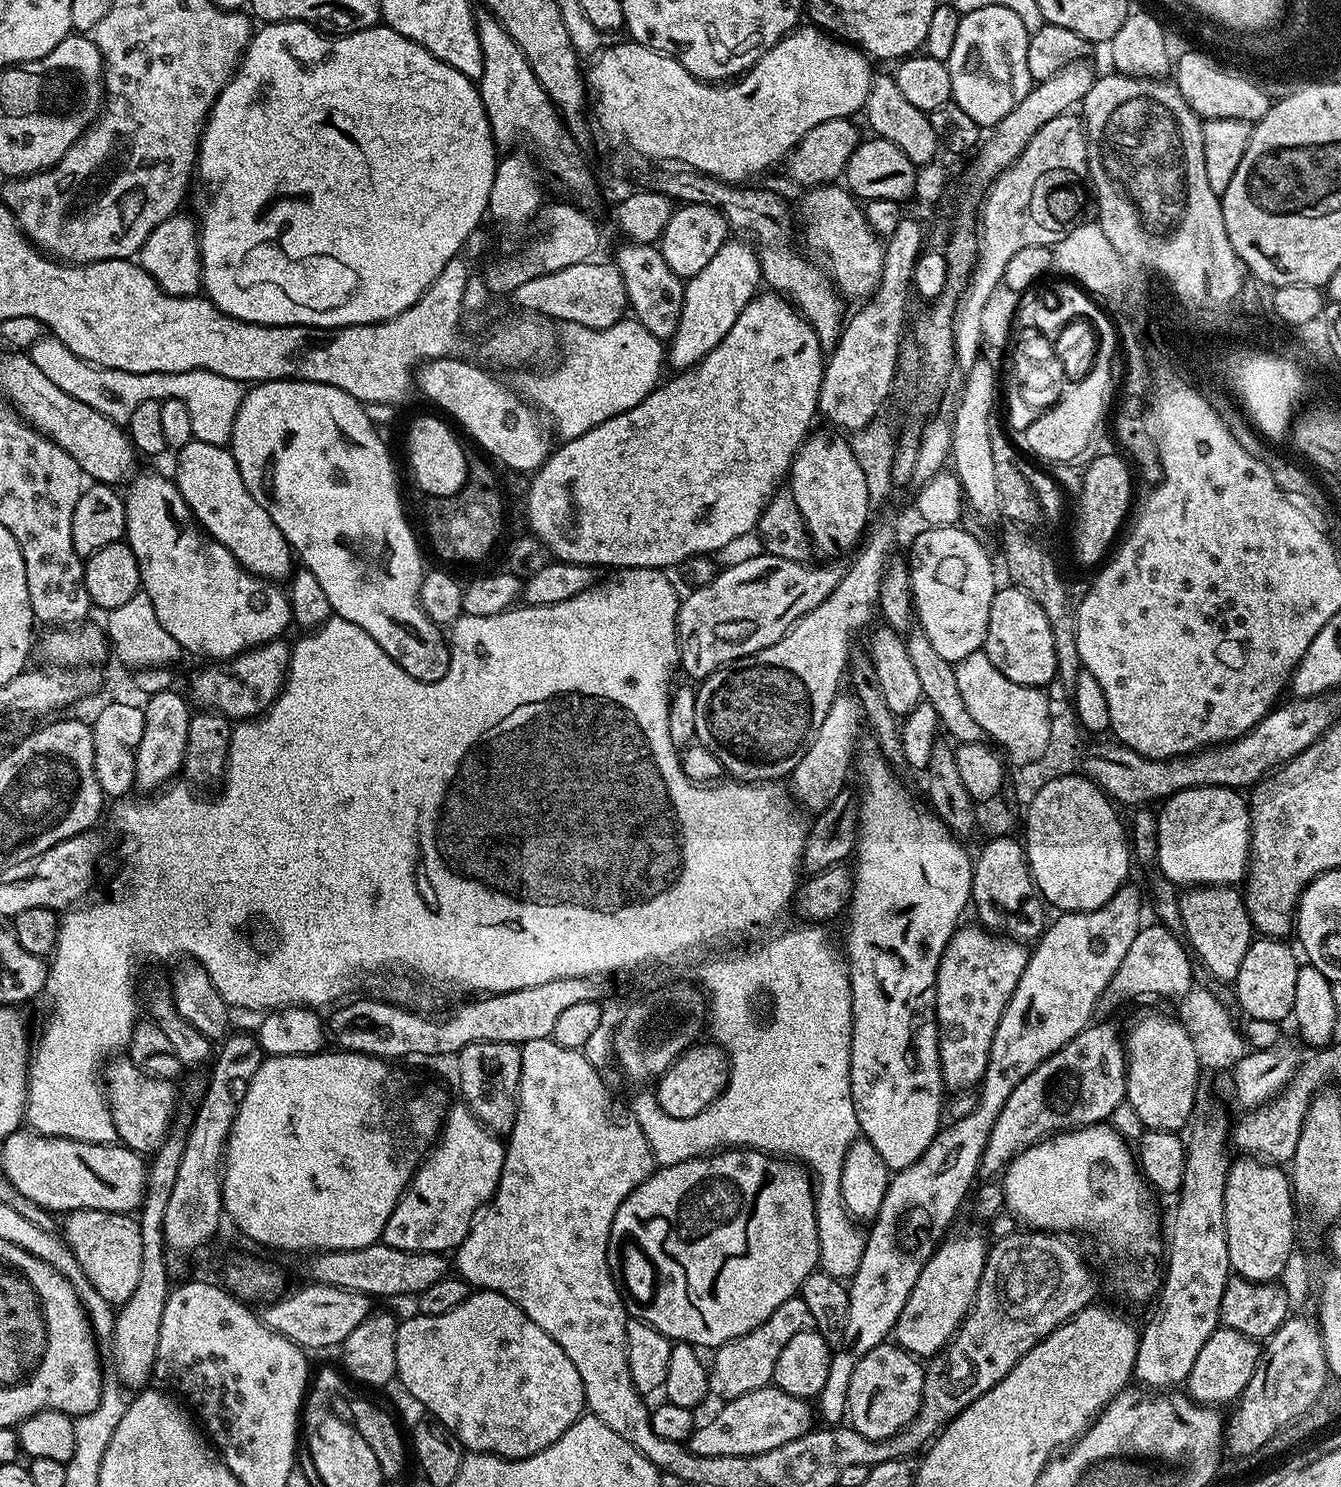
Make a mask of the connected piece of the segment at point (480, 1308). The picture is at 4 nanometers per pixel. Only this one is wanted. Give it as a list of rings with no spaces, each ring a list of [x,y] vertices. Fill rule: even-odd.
[[[476,1290],[461,1304],[454,1306],[454,1310],[446,1310],[446,1314],[437,1316],[412,1314],[409,1320],[401,1319],[396,1326],[396,1375],[406,1384],[407,1390],[422,1402],[425,1413],[439,1420],[454,1433],[469,1453],[491,1452],[494,1456],[505,1456],[508,1460],[525,1460],[528,1456],[546,1450],[546,1446],[558,1442],[558,1438],[562,1438],[562,1434],[570,1430],[573,1422],[586,1412],[582,1378],[578,1378],[578,1370],[574,1370],[574,1362],[566,1358],[566,1350],[562,1350],[562,1346],[558,1346],[558,1342],[554,1342],[554,1338],[550,1338],[550,1334],[546,1334],[542,1326],[530,1322],[530,1318],[526,1318],[524,1311],[514,1306],[514,1302],[510,1302],[510,1298],[497,1292]]]

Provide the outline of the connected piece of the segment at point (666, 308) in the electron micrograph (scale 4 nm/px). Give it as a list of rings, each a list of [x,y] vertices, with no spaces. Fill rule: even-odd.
[[[624,242],[616,252],[614,263],[621,272],[622,282],[625,283],[627,307],[631,315],[642,326],[646,326],[646,330],[650,330],[654,338],[662,342],[671,341],[678,326],[678,318],[682,314],[685,281],[666,266],[659,247],[651,244]]]

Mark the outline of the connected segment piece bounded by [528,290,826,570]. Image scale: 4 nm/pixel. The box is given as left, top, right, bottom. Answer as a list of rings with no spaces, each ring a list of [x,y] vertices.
[[[764,291],[752,297],[752,301],[742,310],[742,314],[738,314],[738,322],[730,326],[730,334],[726,334],[726,338],[722,338],[722,342],[718,342],[718,346],[714,346],[714,350],[710,350],[706,358],[699,360],[693,368],[677,371],[673,380],[665,379],[652,389],[652,393],[646,399],[640,400],[638,406],[627,408],[614,418],[606,418],[606,422],[586,430],[586,434],[578,438],[563,441],[549,455],[548,461],[536,469],[531,477],[532,485],[528,488],[528,524],[532,527],[529,529],[531,535],[538,537],[555,559],[565,560],[571,564],[601,564],[604,568],[612,568],[608,570],[669,570],[668,568],[674,567],[675,564],[683,565],[693,558],[712,554],[708,552],[716,552],[719,548],[742,539],[748,531],[752,532],[757,527],[768,500],[781,487],[780,479],[783,476],[785,479],[789,475],[792,460],[813,427],[812,419],[817,419],[820,387],[826,363],[825,349],[821,348],[820,339],[812,325],[787,299],[784,301],[782,297],[775,296],[772,293],[775,291]]]

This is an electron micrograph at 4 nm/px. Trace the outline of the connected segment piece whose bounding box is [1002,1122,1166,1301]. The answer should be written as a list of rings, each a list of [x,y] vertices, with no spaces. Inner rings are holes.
[[[1108,1122],[1075,1128],[1073,1132],[1058,1132],[1047,1140],[1031,1144],[1008,1163],[1002,1173],[1004,1202],[1007,1211],[1029,1229],[1061,1234],[1085,1232],[1096,1237],[1102,1251],[1100,1256],[1108,1263],[1108,1272],[1116,1279],[1121,1294],[1128,1300],[1151,1301],[1162,1284],[1162,1257],[1166,1244],[1162,1232],[1160,1236],[1160,1220],[1156,1217],[1150,1185],[1141,1173],[1133,1149],[1131,1152],[1128,1148],[1131,1148],[1129,1141]]]

